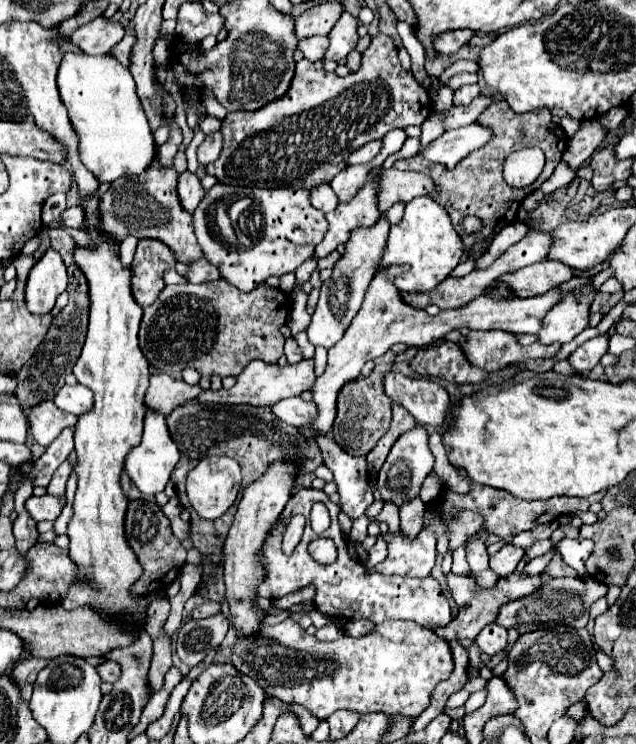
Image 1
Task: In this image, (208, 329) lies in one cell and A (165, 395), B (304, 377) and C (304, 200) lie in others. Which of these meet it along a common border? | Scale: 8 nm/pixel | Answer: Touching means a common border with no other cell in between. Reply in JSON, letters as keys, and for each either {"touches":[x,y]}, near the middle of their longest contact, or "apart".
{"A":{"touches":[165,372]},"B":{"touches":[256,359]},"C":{"touches":[241,289]}}

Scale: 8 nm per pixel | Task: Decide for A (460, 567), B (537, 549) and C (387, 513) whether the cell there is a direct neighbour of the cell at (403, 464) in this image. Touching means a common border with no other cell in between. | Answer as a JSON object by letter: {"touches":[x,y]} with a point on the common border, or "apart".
{"A":"apart","B":"apart","C":{"touches":[392,502]}}

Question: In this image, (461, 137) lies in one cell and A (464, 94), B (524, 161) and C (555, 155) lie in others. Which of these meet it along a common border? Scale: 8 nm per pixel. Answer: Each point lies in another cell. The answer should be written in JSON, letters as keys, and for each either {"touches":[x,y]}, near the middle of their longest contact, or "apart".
{"A":"apart","B":"apart","C":{"touches":[476,150]}}

